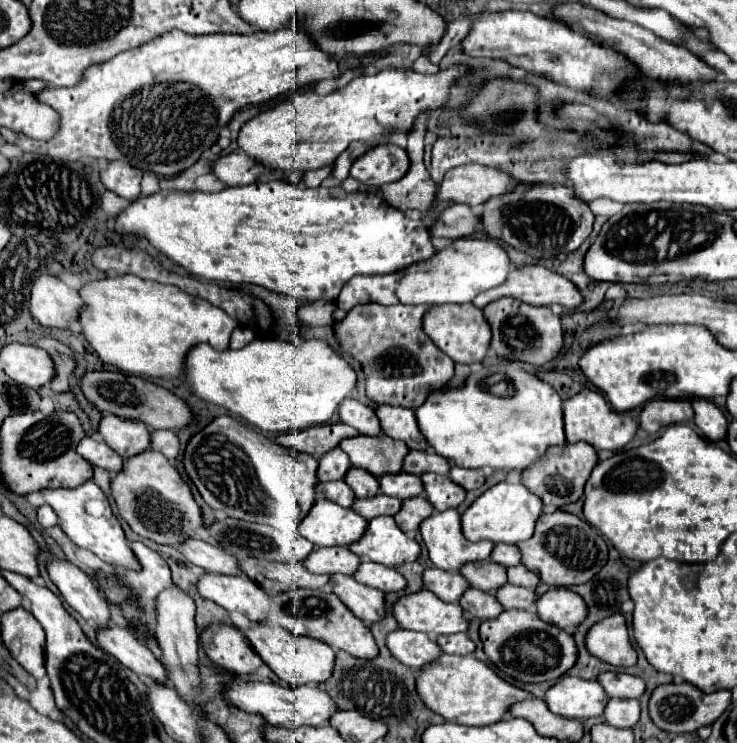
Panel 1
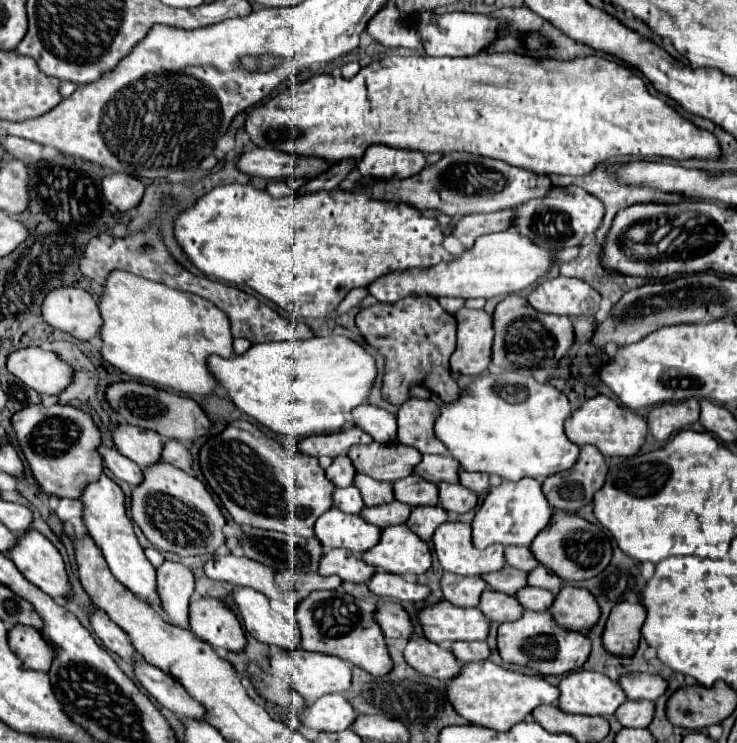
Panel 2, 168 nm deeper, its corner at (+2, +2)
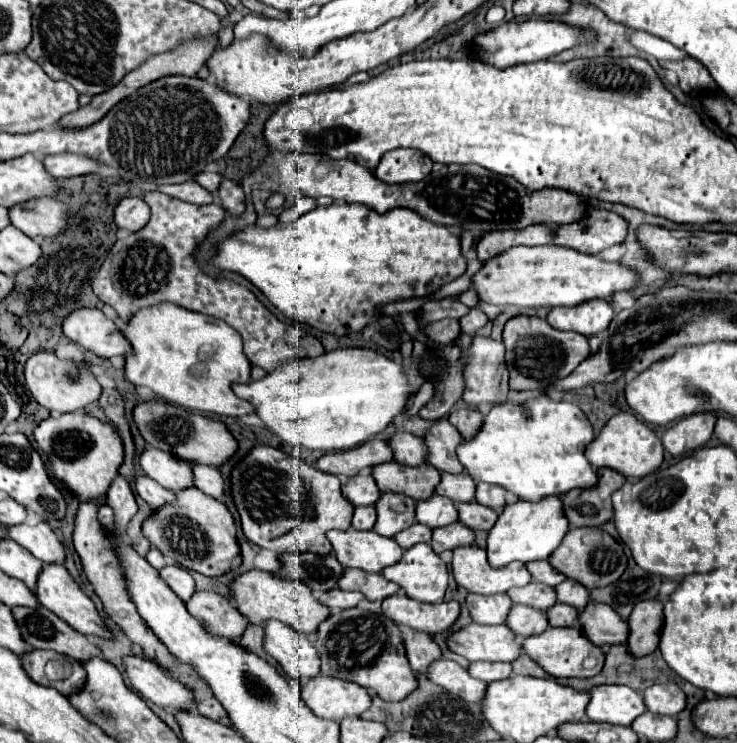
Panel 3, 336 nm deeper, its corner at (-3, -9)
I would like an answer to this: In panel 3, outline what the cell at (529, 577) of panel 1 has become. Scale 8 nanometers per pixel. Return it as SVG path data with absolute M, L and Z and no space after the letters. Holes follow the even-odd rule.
M564 580L560 586L556 586L556 592L558 592L558 602L576 606L580 612L590 602L590 592L576 580Z

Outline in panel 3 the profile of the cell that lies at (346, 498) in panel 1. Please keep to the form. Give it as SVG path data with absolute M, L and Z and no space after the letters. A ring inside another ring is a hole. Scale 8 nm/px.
M374 506L356 508L352 528L356 528L356 530L372 530L374 524L376 524L376 508Z

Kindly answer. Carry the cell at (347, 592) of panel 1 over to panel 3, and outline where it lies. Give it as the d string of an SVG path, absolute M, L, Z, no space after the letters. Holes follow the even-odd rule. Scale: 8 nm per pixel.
M406 628L402 638L404 638L406 654L408 654L408 660L410 660L410 666L412 666L414 672L426 674L430 664L442 658L440 646L430 636Z

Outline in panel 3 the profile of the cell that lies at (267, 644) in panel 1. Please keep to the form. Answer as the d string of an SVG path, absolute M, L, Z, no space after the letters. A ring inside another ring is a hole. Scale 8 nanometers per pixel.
M330 676L310 678L302 686L302 696L316 716L334 722L340 722L346 716L360 716L372 704L366 688Z

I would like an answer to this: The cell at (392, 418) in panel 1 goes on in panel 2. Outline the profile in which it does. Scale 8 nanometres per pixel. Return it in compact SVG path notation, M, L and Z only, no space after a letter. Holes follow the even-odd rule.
M409 399L397 411L397 441L415 447L421 453L445 455L445 445L433 435L433 423L439 407L435 401Z

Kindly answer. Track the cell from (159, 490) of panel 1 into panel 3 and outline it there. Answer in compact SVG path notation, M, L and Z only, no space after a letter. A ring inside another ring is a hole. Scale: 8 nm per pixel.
M186 488L182 492L176 492L176 502L156 510L144 522L142 530L144 536L164 556L204 576L222 576L242 564L240 546L236 542L236 524L230 510L198 488Z

